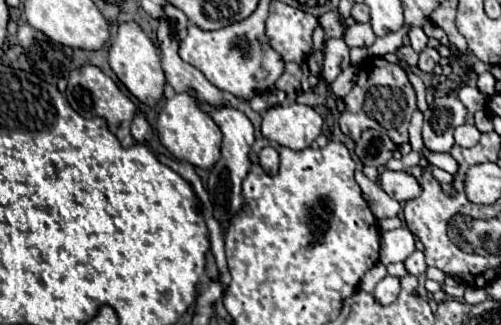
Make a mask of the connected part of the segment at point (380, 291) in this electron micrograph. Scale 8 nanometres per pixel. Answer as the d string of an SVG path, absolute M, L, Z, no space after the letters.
M387 275L385 279L381 279L381 281L377 283L377 287L375 287L373 293L375 293L375 297L377 297L383 305L393 303L393 301L399 297L399 293L401 293L399 277L391 277L391 275Z

